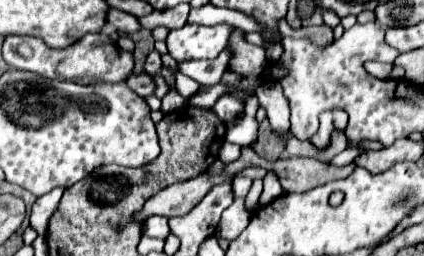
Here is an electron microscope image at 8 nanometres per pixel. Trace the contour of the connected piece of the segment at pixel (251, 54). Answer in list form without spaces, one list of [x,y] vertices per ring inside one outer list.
[[[239,28],[233,30],[229,46],[233,48],[233,60],[231,60],[229,68],[239,72],[241,76],[259,76],[263,72],[263,68],[267,66],[265,50],[261,46],[247,44],[243,40],[243,30],[239,30]]]

